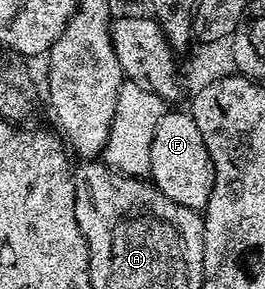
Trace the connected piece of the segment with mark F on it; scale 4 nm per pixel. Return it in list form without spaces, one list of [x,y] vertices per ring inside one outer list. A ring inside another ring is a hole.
[[[167,110],[160,118],[152,137],[149,171],[152,183],[169,200],[198,212],[205,208],[214,187],[214,166],[190,113]]]

